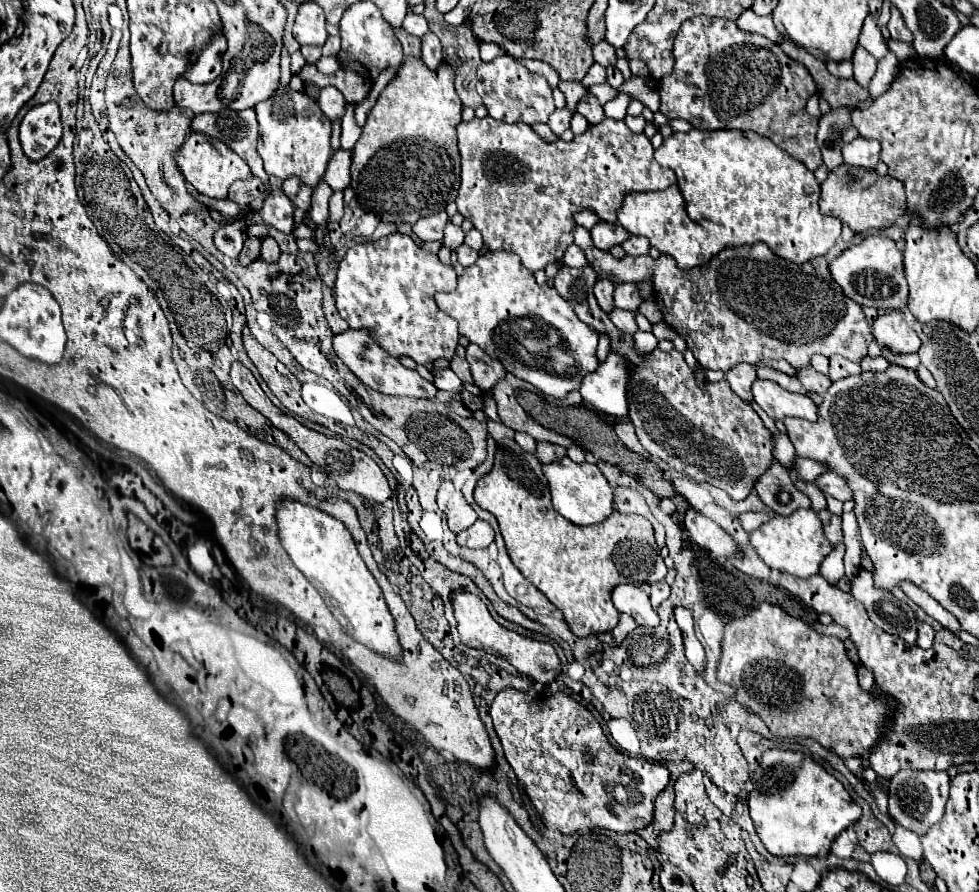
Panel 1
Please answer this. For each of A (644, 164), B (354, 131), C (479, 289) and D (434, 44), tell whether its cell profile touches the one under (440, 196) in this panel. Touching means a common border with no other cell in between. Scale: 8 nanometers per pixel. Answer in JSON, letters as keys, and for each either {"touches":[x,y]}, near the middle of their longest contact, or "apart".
{"A":{"touches":[460,159]},"B":{"touches":[358,139]},"C":"apart","D":{"touches":[427,66]}}

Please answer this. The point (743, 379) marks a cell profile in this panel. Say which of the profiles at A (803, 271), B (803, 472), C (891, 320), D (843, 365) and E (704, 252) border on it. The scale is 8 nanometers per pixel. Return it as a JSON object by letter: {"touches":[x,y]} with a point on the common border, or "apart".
{"A":{"touches":[739,362]},"B":"apart","C":"apart","D":"apart","E":"apart"}

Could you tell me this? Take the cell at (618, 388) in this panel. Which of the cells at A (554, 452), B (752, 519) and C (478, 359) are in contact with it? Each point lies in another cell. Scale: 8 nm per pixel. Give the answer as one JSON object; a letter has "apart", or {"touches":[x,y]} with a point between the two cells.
{"A":"apart","B":"apart","C":"apart"}

